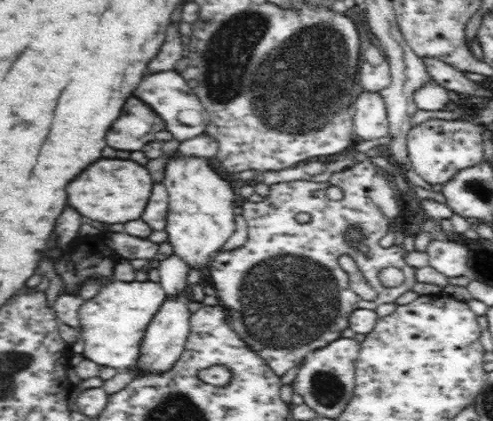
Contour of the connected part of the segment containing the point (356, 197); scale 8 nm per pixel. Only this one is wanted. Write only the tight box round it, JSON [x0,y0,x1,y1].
[209,158,415,378]

